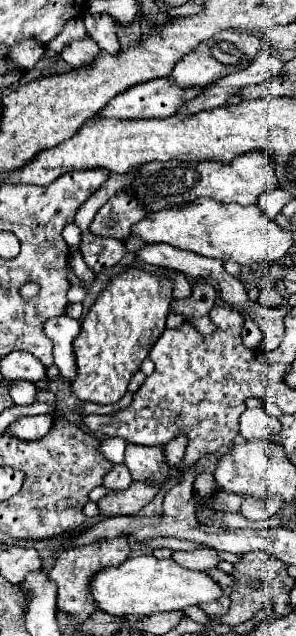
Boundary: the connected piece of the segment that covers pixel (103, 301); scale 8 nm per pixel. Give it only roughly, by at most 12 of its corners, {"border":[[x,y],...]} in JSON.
{"border":[[130,267],[74,339],[80,401],[124,397],[166,329],[172,279]]}

